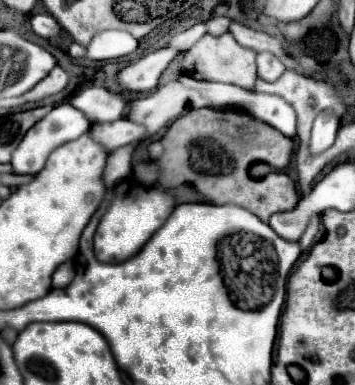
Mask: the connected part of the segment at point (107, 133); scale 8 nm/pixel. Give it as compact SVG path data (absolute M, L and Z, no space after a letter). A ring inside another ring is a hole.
M121 118L117 122L95 122L91 126L91 138L101 146L107 148L107 152L113 152L117 146L125 146L129 142L135 142L139 138L143 138L145 128L141 128L139 124L129 122L127 118Z

